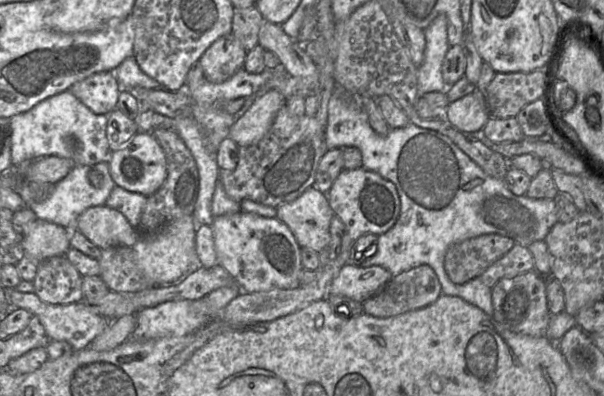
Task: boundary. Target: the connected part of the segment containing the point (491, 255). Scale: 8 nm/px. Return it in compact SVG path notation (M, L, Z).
M489 233L451 245L445 254L444 269L455 284L479 277L490 265L505 255L515 242Z

